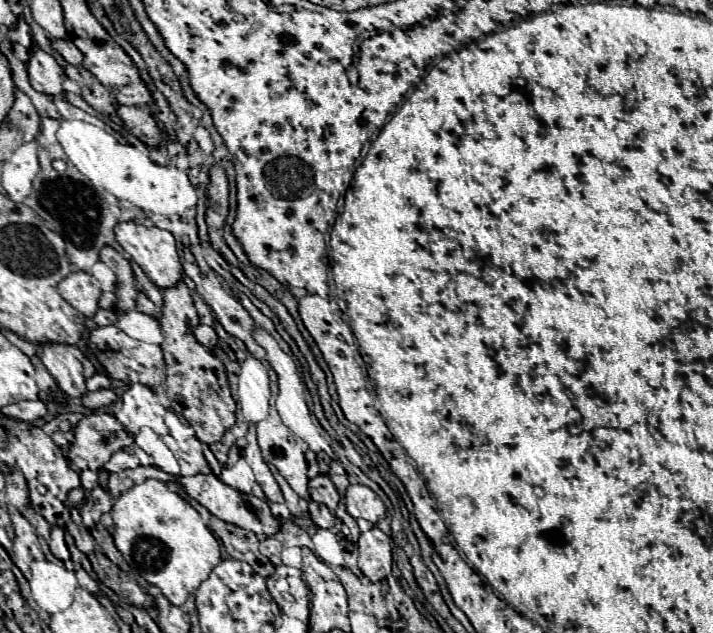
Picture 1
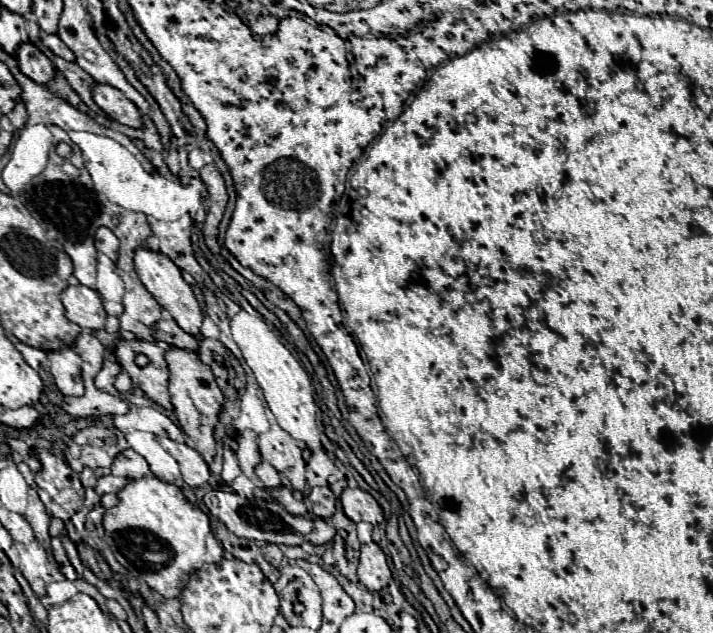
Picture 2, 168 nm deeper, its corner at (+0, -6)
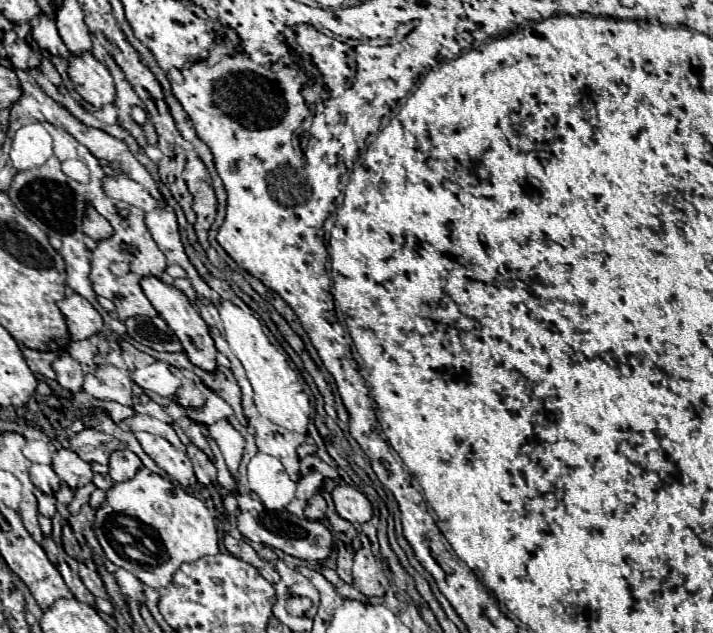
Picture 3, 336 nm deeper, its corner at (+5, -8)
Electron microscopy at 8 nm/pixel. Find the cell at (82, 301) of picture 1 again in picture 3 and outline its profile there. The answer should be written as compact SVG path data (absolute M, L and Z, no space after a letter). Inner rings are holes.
M72 292L58 302L58 308L66 318L66 326L72 340L86 340L92 334L102 332L102 316L84 296Z

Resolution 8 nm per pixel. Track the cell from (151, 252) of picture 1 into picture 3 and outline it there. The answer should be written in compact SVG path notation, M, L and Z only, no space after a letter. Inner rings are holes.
M144 276L142 282L142 292L146 294L146 298L152 302L152 306L156 308L156 312L166 320L166 324L172 328L172 332L180 338L184 352L188 354L190 362L200 366L202 370L214 370L216 368L216 348L214 348L214 340L208 334L208 326L206 322L200 318L198 310L194 304L190 304L190 300L186 298L186 294L182 290L178 290L174 284L170 284L168 280L156 278L156 276Z

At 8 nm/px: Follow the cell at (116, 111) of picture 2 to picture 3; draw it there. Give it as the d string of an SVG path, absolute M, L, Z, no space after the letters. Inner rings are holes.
M92 54L76 56L68 66L68 76L74 82L76 92L94 108L114 104L116 88L108 68Z

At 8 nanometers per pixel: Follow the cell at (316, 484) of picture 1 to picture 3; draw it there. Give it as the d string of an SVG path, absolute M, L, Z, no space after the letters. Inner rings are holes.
M314 494L307 502L304 510L305 517L310 520L324 520L326 516L326 500L322 498L322 494Z

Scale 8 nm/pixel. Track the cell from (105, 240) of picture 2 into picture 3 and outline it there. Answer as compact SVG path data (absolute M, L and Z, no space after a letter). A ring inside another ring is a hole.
M92 208L86 210L82 230L86 236L90 236L94 240L104 240L104 238L112 236L112 226L108 224L108 220L100 218L100 214L96 214L96 210L92 210Z

